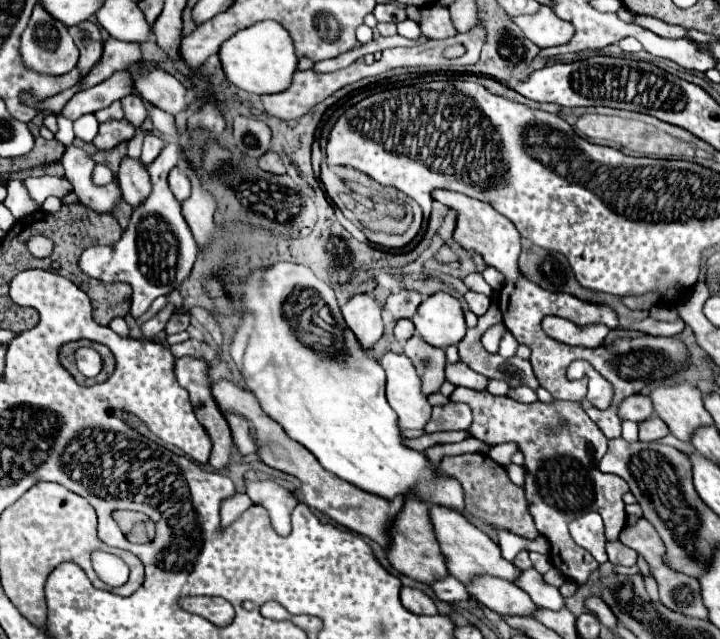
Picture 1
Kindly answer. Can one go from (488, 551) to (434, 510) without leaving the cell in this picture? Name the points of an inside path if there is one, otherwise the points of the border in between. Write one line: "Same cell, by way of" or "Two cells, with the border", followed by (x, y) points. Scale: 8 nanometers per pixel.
Same cell, by way of (489, 549)

